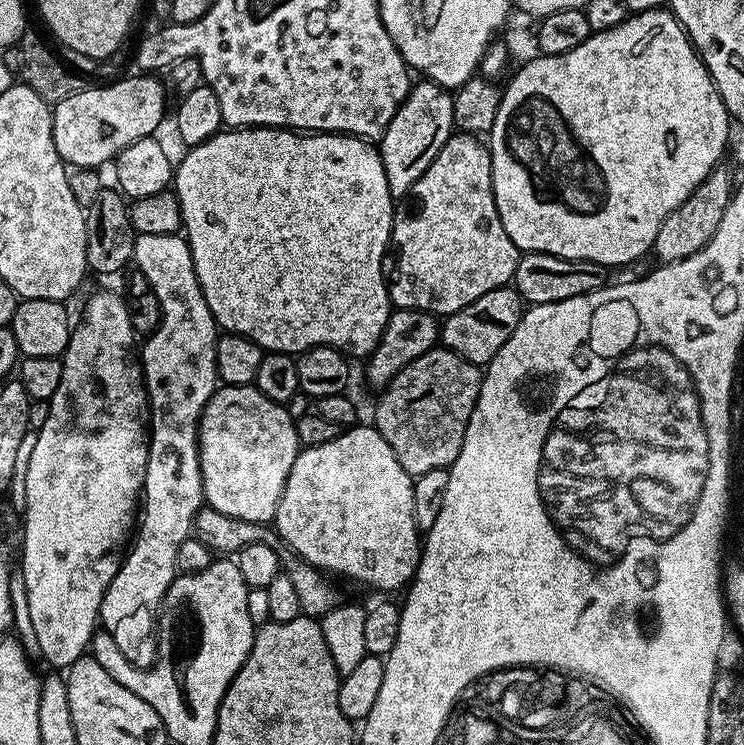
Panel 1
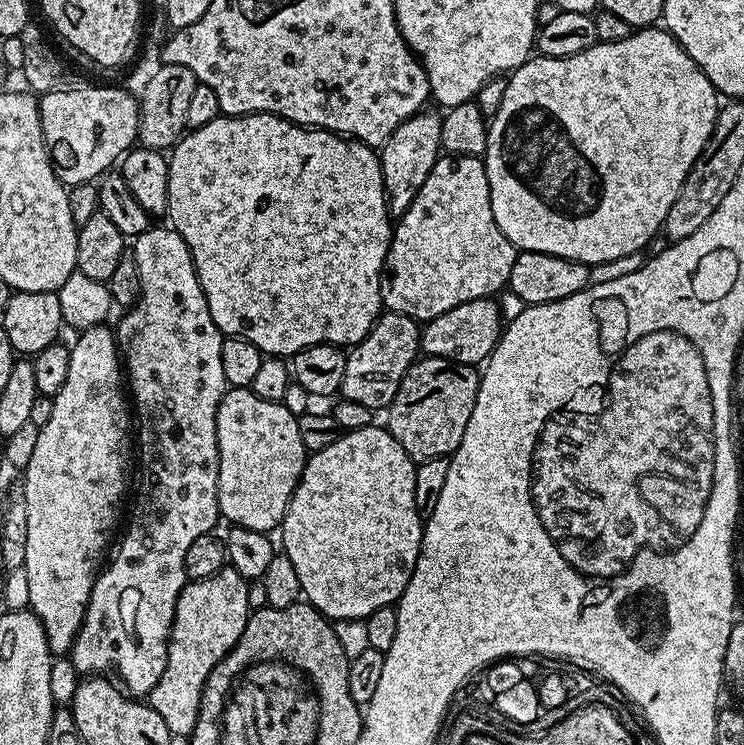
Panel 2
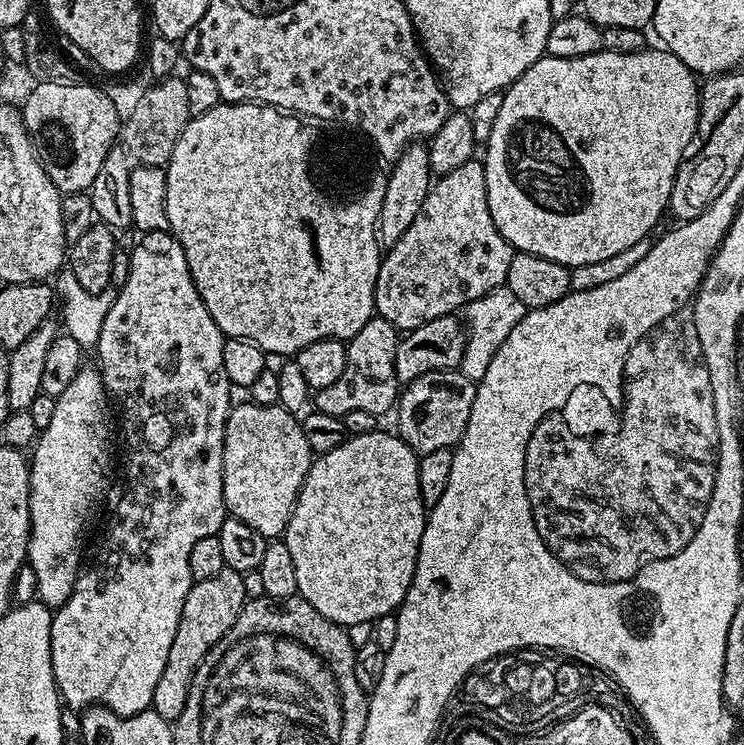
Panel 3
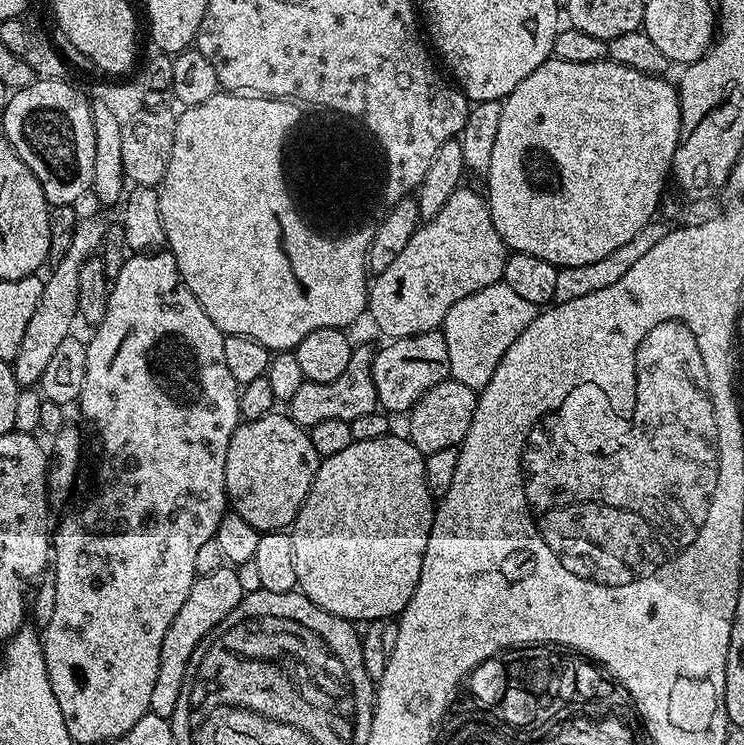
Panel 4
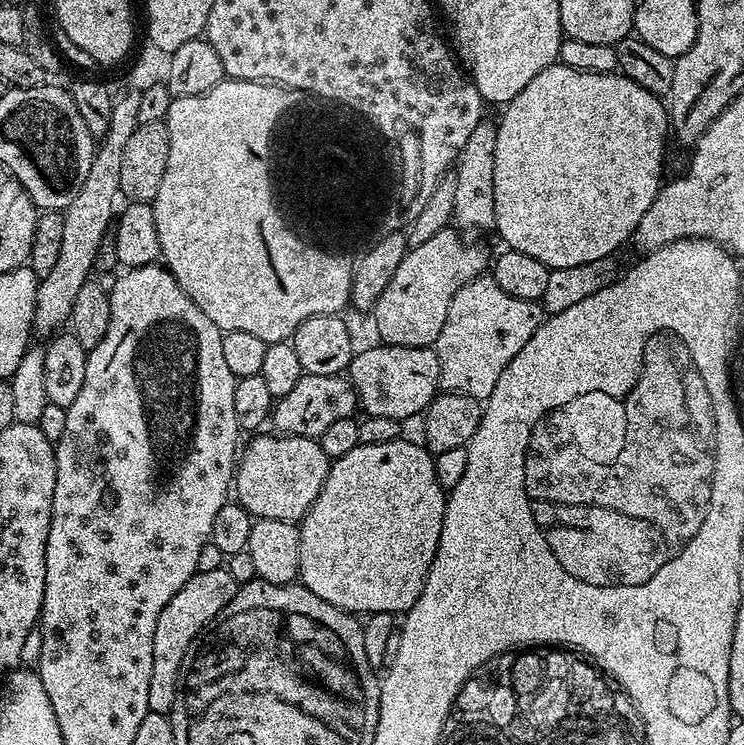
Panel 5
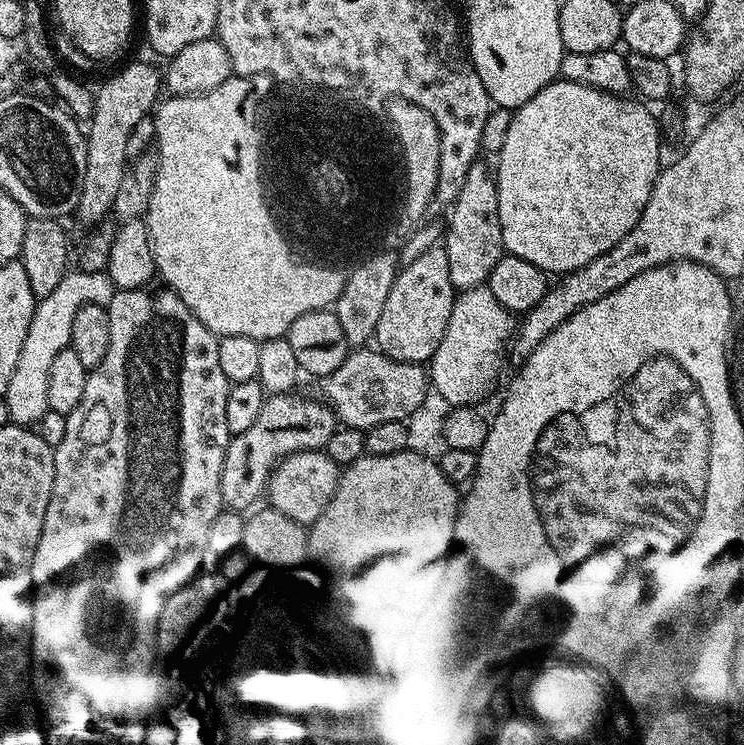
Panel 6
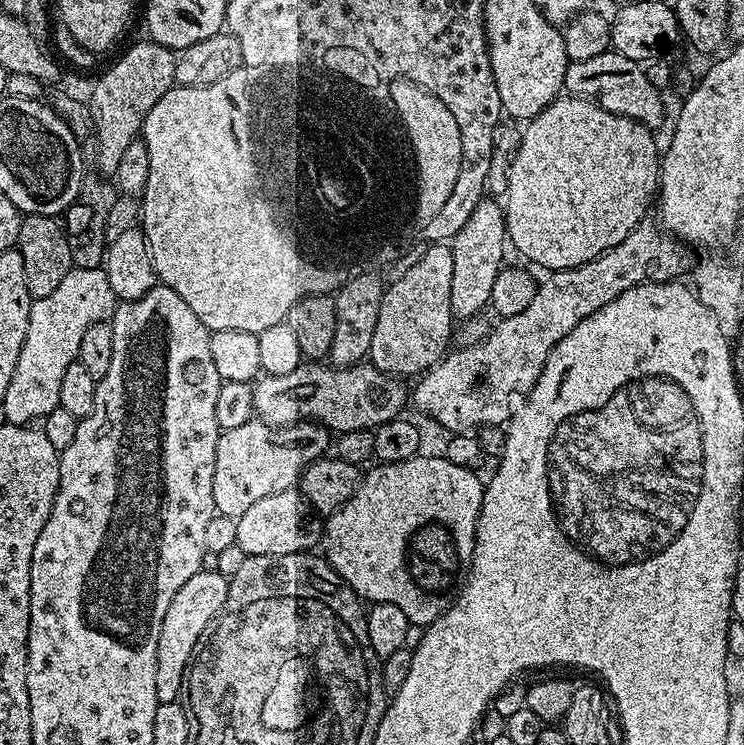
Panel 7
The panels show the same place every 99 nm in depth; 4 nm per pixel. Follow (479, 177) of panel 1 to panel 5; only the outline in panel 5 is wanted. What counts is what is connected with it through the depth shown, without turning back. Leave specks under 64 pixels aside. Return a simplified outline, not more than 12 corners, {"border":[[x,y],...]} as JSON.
{"border":[[455,227],[409,248],[382,298],[376,332],[435,345],[462,286],[490,255]]}

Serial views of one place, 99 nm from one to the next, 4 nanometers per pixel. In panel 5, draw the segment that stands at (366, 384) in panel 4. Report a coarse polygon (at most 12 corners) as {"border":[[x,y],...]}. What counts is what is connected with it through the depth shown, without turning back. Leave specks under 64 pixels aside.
{"border":[[306,374],[275,401],[270,424],[286,436],[318,438],[353,418],[347,375]]}

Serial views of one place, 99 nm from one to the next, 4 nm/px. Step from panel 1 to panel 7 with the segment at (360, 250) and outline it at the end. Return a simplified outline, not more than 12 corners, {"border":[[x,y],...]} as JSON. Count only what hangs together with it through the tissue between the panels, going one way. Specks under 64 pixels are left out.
{"border":[[242,70],[146,114],[156,279],[212,332],[337,291],[251,188]]}

